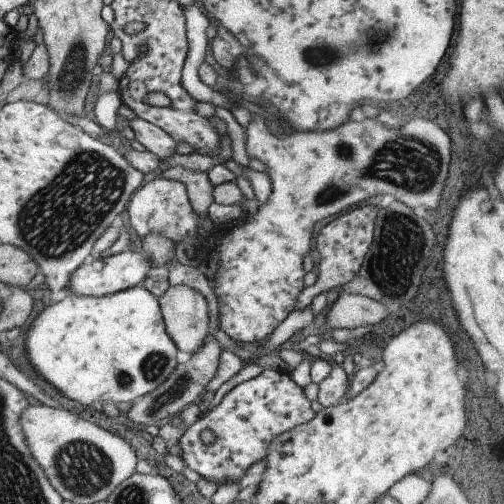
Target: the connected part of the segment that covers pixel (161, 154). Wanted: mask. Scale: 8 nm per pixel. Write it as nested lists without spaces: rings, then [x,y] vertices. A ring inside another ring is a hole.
[[[139,117],[127,120],[127,124],[133,132],[136,142],[139,142],[145,151],[148,150],[159,160],[165,160],[165,158],[175,154],[176,142],[173,142],[169,134],[163,132],[159,126]]]

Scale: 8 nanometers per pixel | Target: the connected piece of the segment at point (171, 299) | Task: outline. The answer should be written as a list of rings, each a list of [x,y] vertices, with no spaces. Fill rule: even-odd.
[[[169,285],[158,303],[165,332],[175,348],[196,353],[209,332],[205,298],[189,286]]]

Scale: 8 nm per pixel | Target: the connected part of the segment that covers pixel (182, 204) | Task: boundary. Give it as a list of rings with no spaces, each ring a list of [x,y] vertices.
[[[155,177],[150,182],[143,184],[139,190],[130,196],[126,211],[129,224],[141,241],[153,232],[163,234],[173,244],[177,244],[179,240],[185,240],[185,238],[199,240],[199,236],[197,236],[199,218],[191,210],[185,186],[177,180]]]

